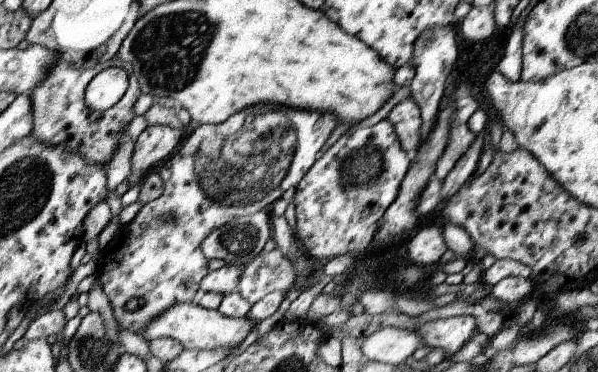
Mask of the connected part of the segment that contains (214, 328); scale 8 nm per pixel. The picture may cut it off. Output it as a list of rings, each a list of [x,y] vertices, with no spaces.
[[[191,302],[174,304],[170,310],[164,310],[146,330],[142,332],[144,339],[168,336],[182,342],[184,349],[192,350],[220,350],[220,348],[238,348],[246,336],[254,329],[254,323],[247,317],[226,318],[218,309],[207,309]]]

